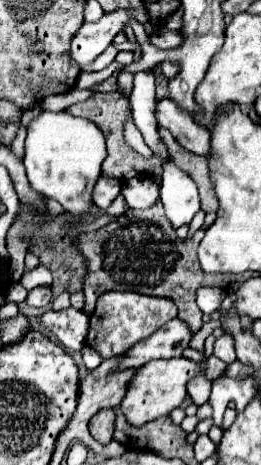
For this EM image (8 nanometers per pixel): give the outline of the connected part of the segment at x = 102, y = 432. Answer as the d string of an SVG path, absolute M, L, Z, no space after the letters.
M104 408L104 410L96 412L88 426L90 426L90 434L98 442L102 442L102 444L110 442L112 440L112 432L114 432L114 412L110 408Z

